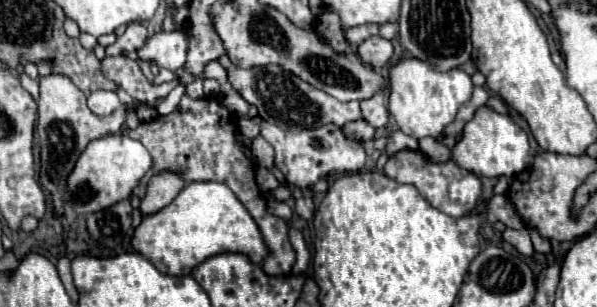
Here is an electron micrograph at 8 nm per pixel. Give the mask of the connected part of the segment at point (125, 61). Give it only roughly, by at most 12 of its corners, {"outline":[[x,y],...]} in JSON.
{"outline":[[105,57],[103,75],[135,101],[167,97],[177,81],[151,85],[139,63]]}

